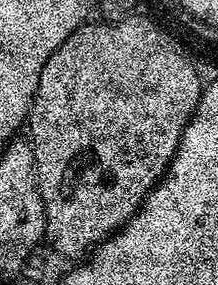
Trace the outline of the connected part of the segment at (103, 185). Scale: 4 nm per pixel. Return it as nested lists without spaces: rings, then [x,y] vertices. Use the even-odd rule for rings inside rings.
[[[128,22],[128,26],[118,27],[117,30],[111,30],[107,26],[101,28],[99,32],[84,30],[81,35],[65,45],[64,50],[61,50],[52,62],[45,62],[39,76],[37,93],[33,95],[33,104],[27,110],[27,127],[29,126],[27,138],[33,147],[35,181],[45,202],[48,202],[50,237],[61,250],[70,254],[84,249],[89,242],[95,244],[95,240],[101,237],[101,234],[121,228],[137,213],[149,191],[161,181],[161,177],[169,169],[169,162],[181,140],[181,133],[187,126],[184,121],[185,113],[191,108],[191,101],[195,100],[202,84],[202,75],[190,69],[189,65],[174,53],[174,47],[167,42],[166,37],[153,30],[149,22]]]

